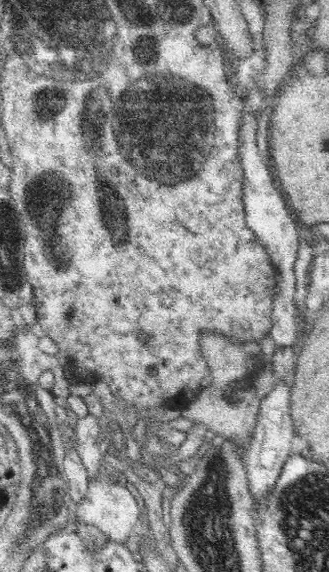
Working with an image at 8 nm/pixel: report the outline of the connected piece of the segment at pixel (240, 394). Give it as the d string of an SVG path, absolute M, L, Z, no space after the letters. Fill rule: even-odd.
M203 334L201 354L205 356L205 360L209 364L213 380L179 414L193 420L196 424L205 425L216 434L237 443L237 447L241 447L241 456L244 456L250 445L260 402L275 384L273 374L271 374L271 356L263 354L259 344L253 344L253 342L233 344L233 340L225 340L219 334ZM257 350L259 350L259 362L261 362L261 376L259 376L259 366L255 360ZM243 356L245 358L249 356L249 366L247 366L247 362L241 362L241 360L245 360ZM253 362L255 362L255 366L253 366Z

